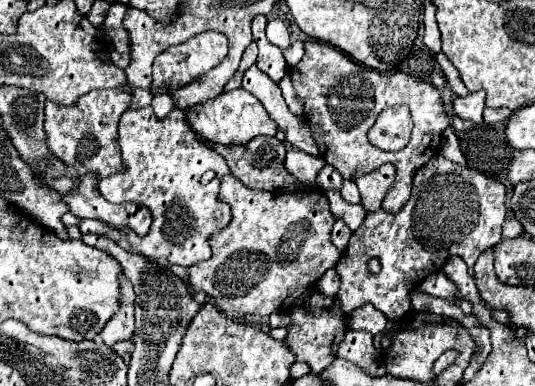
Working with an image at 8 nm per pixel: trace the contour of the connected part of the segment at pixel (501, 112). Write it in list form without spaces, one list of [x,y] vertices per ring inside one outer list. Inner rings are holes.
[[[486,107],[486,109],[484,109],[484,121],[486,121],[486,123],[502,123],[502,121],[506,121],[510,115],[512,115],[512,111],[508,111],[506,107],[500,107],[500,109],[490,109],[490,107]]]

